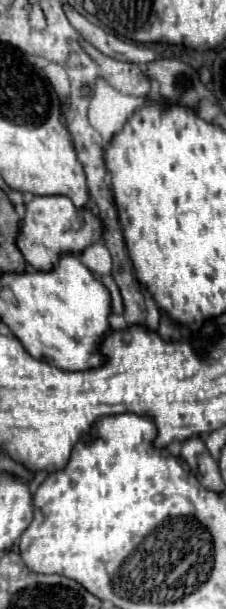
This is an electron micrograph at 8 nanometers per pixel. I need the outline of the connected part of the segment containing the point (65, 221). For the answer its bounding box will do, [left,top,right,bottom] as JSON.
[16,196,102,270]

